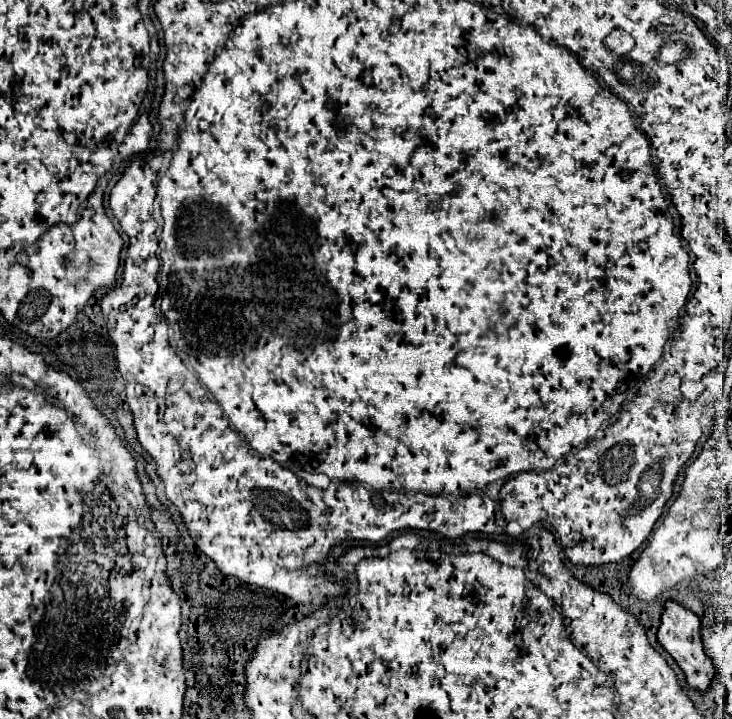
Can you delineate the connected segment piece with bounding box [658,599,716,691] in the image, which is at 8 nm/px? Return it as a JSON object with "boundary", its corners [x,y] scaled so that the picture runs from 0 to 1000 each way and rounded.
{"boundary":[[[913,833],[907,841],[907,853],[902,861],[902,875],[899,875],[899,894],[918,911],[918,917],[926,922],[926,928],[934,933],[937,939],[937,950],[945,958],[956,958],[962,961],[973,942],[975,942],[975,928],[970,914],[962,908],[959,903],[959,892],[956,892],[956,861],[937,844],[932,844],[929,839]]]}

